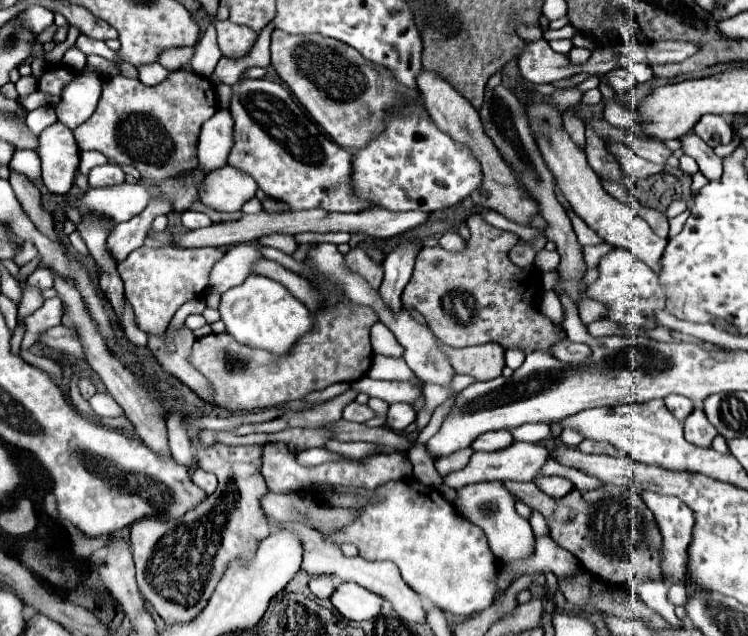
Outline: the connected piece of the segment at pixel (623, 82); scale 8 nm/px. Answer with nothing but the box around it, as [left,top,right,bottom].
[606,67,636,93]

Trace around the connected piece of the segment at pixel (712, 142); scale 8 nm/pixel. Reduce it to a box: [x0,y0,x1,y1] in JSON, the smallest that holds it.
[694,115,732,147]

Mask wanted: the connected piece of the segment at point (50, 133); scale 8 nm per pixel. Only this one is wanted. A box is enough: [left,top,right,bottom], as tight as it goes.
[38,123,80,195]

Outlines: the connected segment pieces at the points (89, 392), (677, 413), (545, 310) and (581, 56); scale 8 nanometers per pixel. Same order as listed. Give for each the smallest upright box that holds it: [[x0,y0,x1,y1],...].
[[80,375,98,399],[664,395,694,421],[540,291,564,327],[566,47,592,65]]

